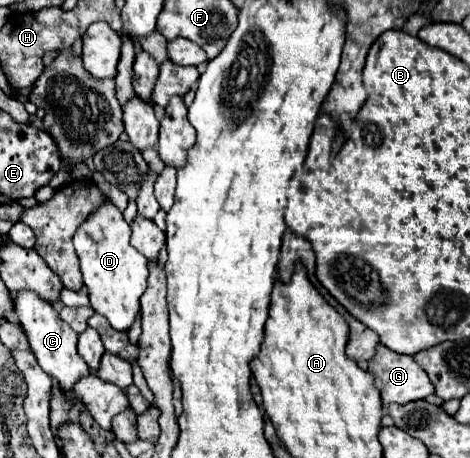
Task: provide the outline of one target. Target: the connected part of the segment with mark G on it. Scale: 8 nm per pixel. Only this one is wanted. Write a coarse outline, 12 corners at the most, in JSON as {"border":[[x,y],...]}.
{"border":[[384,345],[368,363],[384,407],[434,393],[410,355]]}

